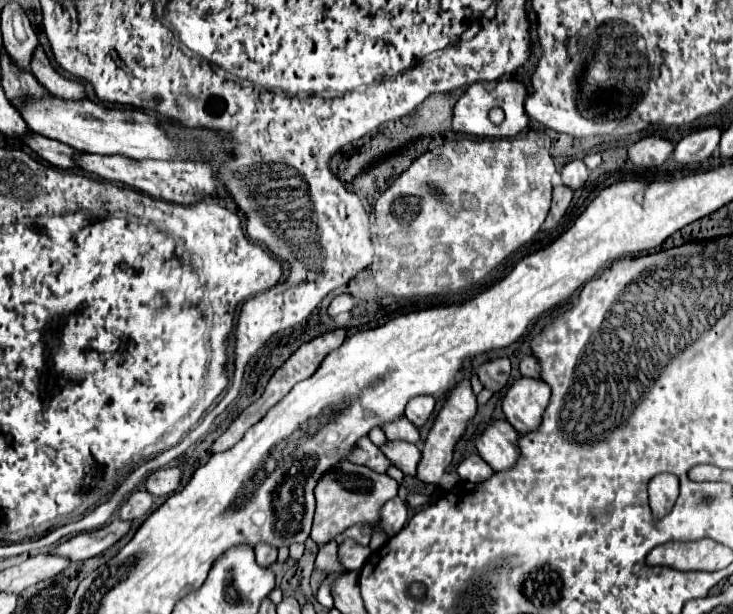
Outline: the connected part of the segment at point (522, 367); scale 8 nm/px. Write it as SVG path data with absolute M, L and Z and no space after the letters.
M526 355L519 364L519 371L522 376L538 378L540 372L540 366L537 359L532 355Z

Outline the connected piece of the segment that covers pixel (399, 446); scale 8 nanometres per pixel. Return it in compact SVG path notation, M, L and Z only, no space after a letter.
M387 441L385 447L381 447L385 457L399 467L405 475L415 475L417 473L417 465L421 461L421 451L417 445L413 443L405 443L405 441Z

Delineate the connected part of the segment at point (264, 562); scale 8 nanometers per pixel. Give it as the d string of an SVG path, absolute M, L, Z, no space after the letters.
M257 545L255 555L257 555L257 563L261 567L271 567L277 561L277 549L269 547L269 545Z

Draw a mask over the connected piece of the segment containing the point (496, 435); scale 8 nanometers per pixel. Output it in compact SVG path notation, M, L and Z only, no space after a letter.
M493 421L477 439L477 449L493 471L507 471L519 459L519 433L507 421Z

